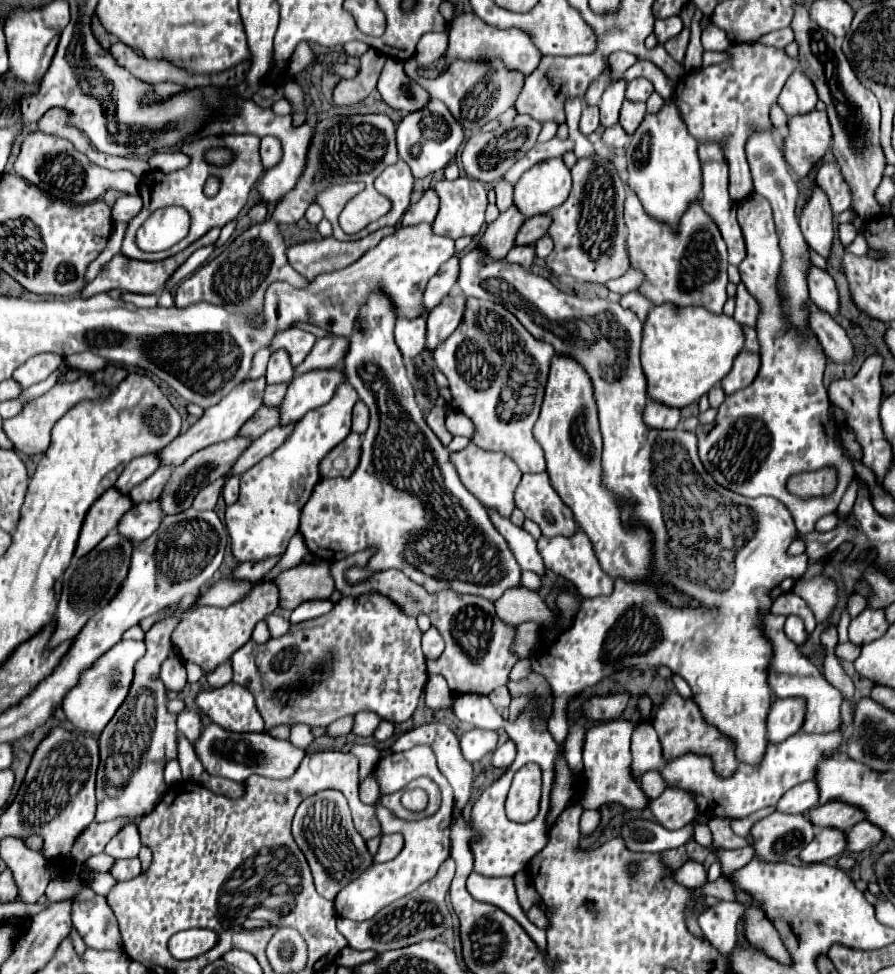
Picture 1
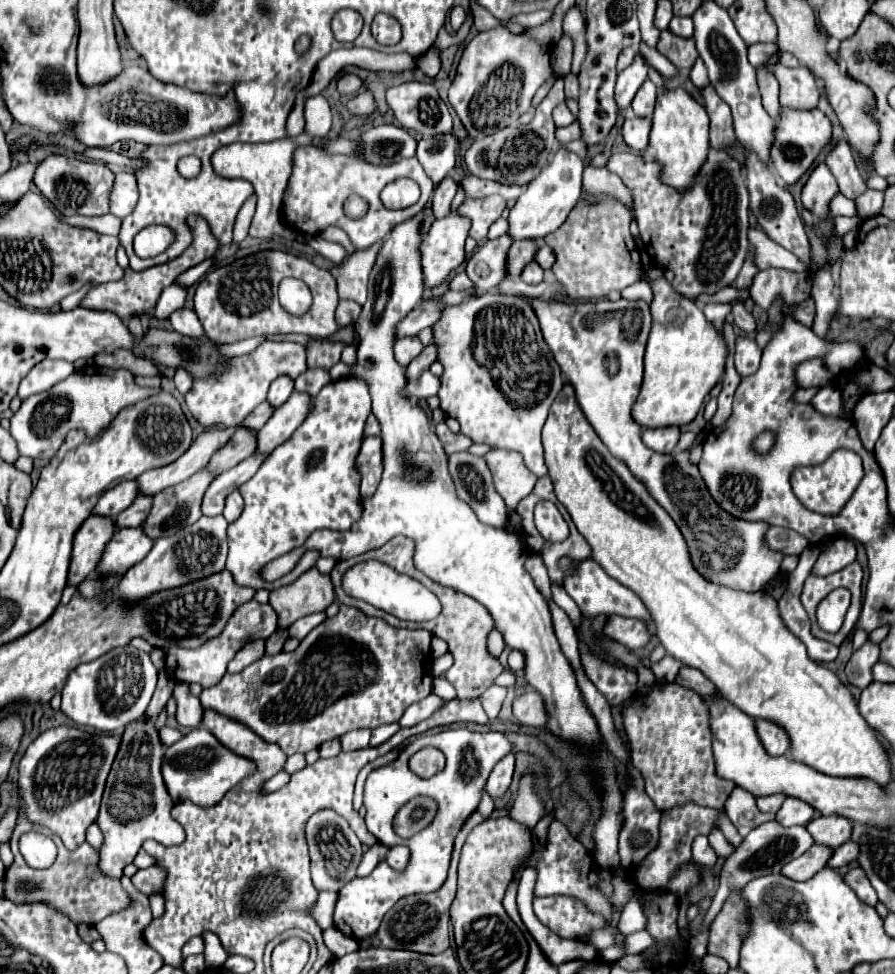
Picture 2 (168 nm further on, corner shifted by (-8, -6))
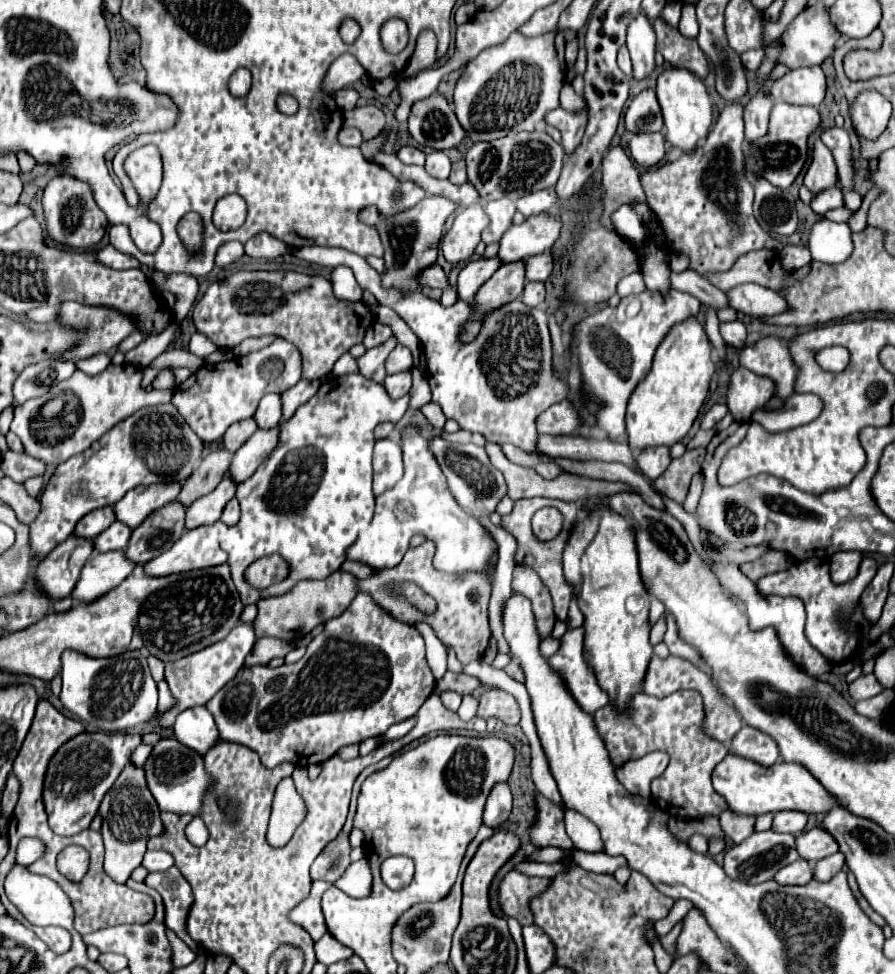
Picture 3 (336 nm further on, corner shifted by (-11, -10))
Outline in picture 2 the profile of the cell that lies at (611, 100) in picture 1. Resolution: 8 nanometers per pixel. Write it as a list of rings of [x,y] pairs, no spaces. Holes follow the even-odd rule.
[[[636,53],[634,61],[618,73],[618,83],[616,83],[616,103],[620,109],[630,107],[636,91],[640,89],[640,85],[646,81],[646,73],[648,73],[648,63],[642,55]]]

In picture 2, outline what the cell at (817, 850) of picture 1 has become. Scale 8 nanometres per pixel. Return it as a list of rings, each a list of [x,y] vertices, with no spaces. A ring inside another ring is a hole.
[[[812,845],[804,855],[790,861],[788,865],[784,865],[780,873],[794,881],[806,881],[806,879],[814,877],[822,867],[826,867],[830,855],[832,855],[832,849],[822,847],[822,845]]]

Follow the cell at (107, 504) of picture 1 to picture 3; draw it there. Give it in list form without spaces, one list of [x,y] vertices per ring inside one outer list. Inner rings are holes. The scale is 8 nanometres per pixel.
[[[71,535],[65,543],[55,547],[47,559],[43,559],[35,575],[39,575],[39,581],[47,587],[47,593],[53,599],[63,599],[71,595],[79,581],[79,573],[93,551],[95,547],[91,539]]]

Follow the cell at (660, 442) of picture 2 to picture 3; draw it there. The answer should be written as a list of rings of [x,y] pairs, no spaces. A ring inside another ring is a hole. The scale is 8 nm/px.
[[[647,447],[637,455],[637,467],[639,471],[649,479],[655,481],[671,463],[671,455],[669,455],[669,447]]]

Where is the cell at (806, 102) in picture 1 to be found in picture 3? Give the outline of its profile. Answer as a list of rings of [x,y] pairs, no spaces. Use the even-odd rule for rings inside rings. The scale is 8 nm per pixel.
[[[821,67],[793,69],[773,83],[771,95],[789,105],[819,107],[825,97],[825,75]]]

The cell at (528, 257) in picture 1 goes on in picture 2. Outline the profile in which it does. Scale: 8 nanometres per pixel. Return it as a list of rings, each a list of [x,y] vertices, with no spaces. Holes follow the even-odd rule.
[[[534,261],[528,263],[528,265],[524,267],[522,275],[520,275],[520,279],[522,279],[524,283],[530,283],[530,285],[538,285],[538,283],[542,283],[542,277],[544,277],[544,269],[542,269],[540,265],[536,265]]]

